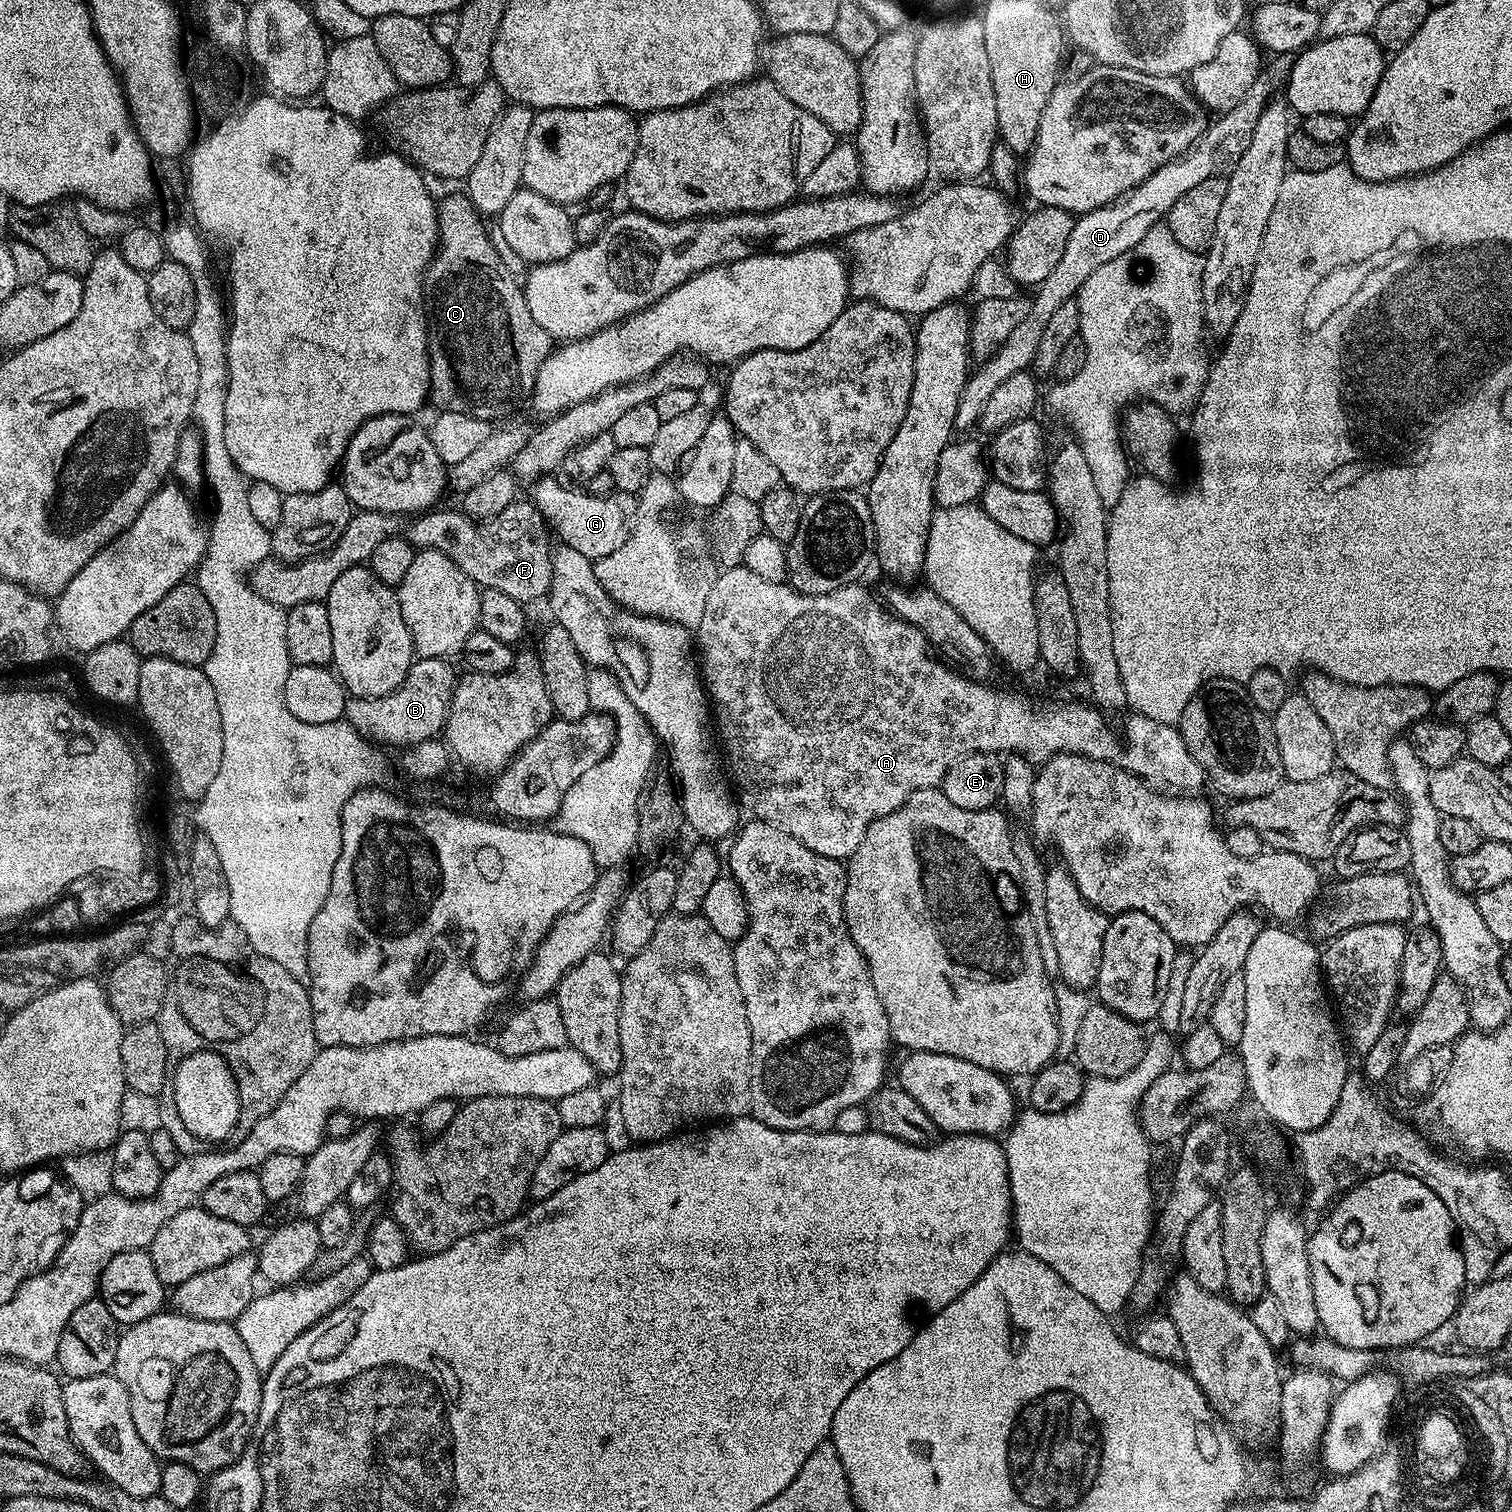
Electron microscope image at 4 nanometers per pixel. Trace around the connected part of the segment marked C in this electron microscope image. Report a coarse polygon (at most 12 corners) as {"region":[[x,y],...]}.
{"region":[[463,191],[436,200],[428,391],[496,422],[554,341]]}

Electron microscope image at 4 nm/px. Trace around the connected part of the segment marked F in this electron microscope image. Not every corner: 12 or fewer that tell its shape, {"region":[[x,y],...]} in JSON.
{"region":[[532,502],[479,522],[423,511],[417,550],[446,554],[481,589],[543,601],[553,537]]}

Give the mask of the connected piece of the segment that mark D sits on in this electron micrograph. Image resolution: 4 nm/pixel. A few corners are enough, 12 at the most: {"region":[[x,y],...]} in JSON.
{"region":[[1259,87],[1184,156],[1107,208],[1075,217],[1026,320],[969,375],[957,433],[979,425],[1082,282],[1168,211],[1238,166],[1266,103]]}

